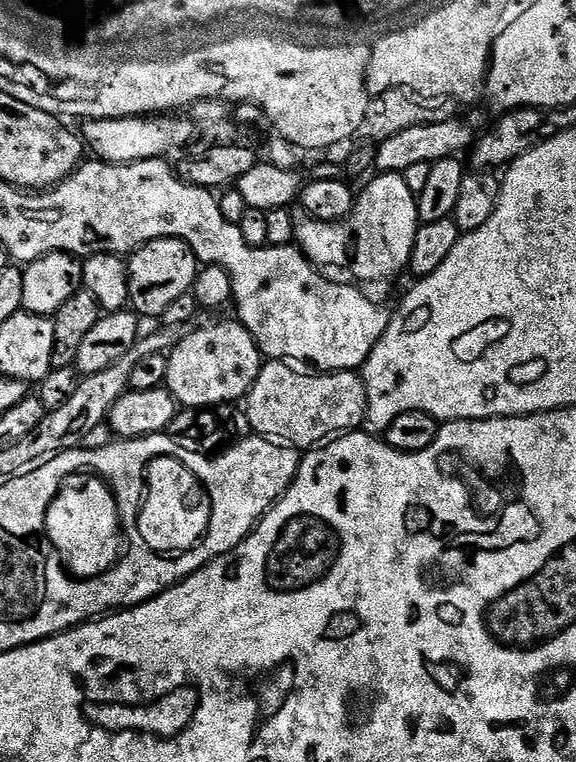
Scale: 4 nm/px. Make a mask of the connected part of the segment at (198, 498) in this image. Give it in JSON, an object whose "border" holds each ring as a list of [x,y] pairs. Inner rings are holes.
{"border":[[[157,452],[156,455],[149,456],[148,460],[141,465],[137,504],[126,514],[131,521],[127,531],[133,531],[136,536],[140,536],[142,544],[148,542],[152,546],[152,550],[174,550],[174,548],[182,548],[182,546],[188,548],[188,544],[192,544],[200,536],[202,530],[204,530],[204,541],[208,540],[208,536],[211,536],[215,515],[216,503],[207,480],[204,480],[194,467],[187,464],[187,460],[181,460],[177,454]]]}

